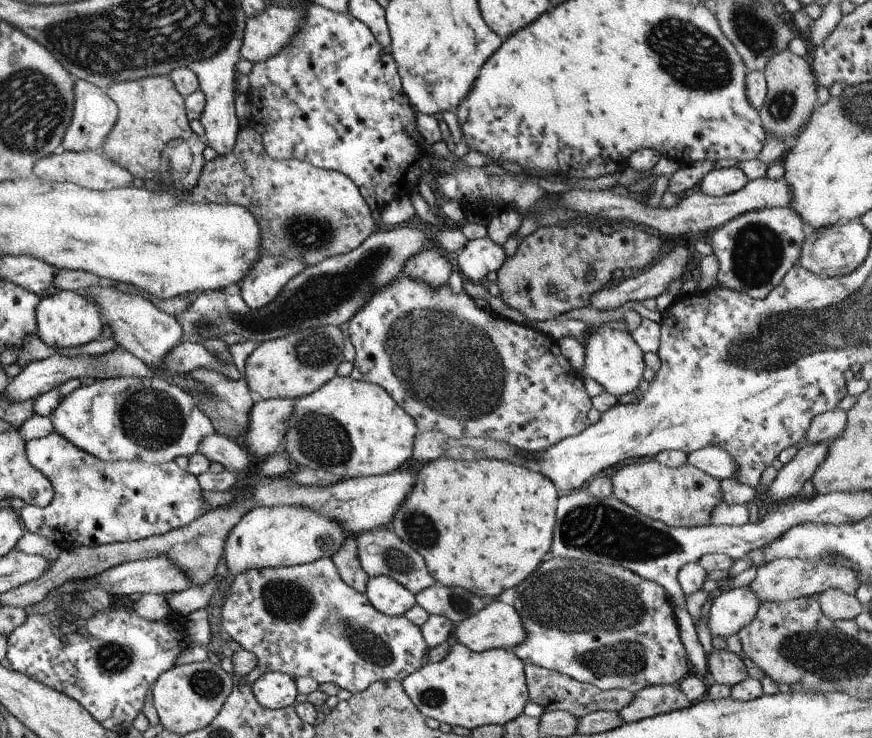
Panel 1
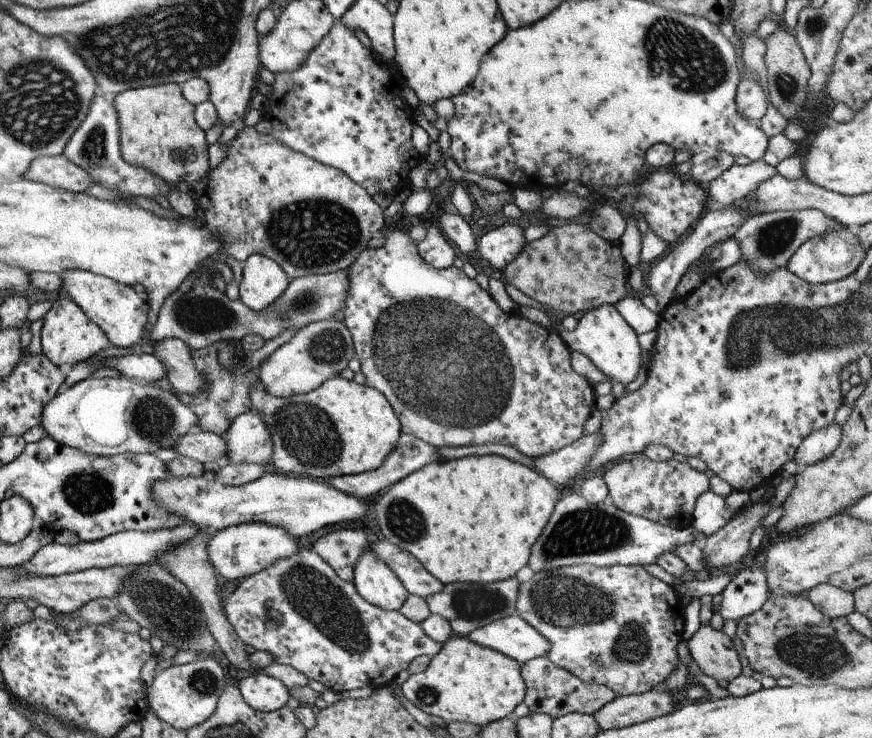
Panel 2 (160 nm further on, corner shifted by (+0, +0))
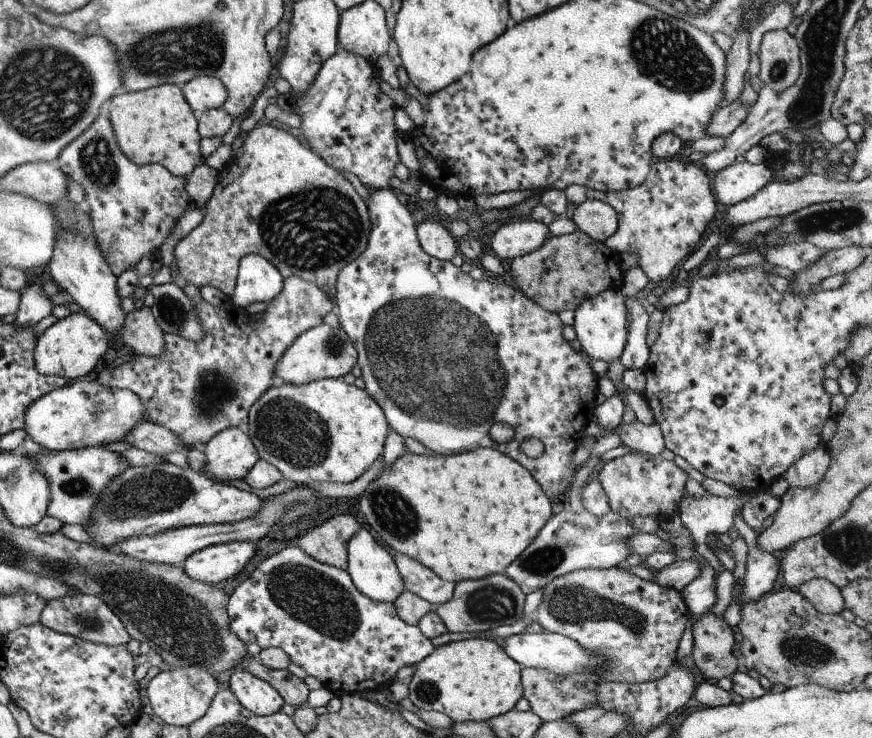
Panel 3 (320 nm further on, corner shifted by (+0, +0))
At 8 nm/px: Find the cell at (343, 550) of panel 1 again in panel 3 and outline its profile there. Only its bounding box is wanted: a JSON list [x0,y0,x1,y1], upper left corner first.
[289,516,360,567]

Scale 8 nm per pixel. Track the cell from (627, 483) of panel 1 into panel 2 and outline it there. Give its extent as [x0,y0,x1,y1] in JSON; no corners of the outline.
[601,457,709,529]

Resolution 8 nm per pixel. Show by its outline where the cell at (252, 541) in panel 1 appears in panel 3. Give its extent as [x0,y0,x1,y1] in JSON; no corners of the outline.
[181,541,256,584]

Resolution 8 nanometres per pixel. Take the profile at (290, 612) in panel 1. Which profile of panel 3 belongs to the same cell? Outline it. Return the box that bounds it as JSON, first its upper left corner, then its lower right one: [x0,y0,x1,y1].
[226,545,434,697]

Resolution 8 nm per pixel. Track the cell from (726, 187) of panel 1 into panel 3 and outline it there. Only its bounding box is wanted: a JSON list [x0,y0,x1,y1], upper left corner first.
[712,161,774,206]

